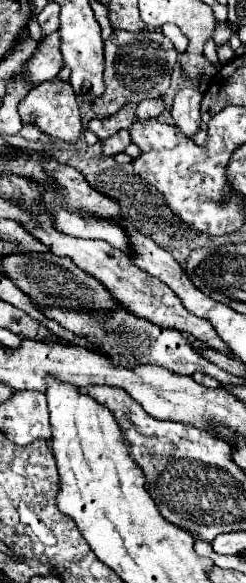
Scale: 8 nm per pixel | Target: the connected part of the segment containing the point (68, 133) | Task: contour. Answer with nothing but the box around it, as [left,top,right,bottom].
[19,78,83,144]

